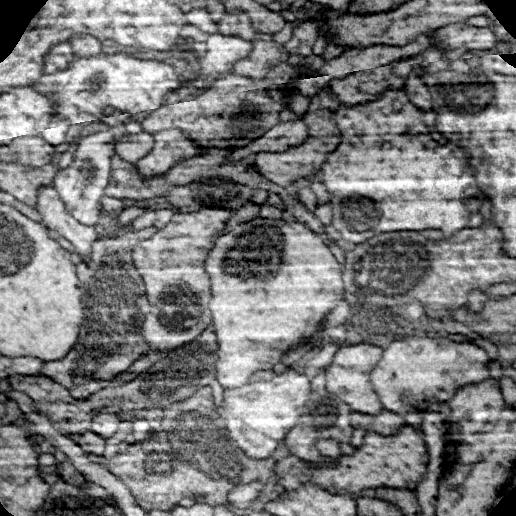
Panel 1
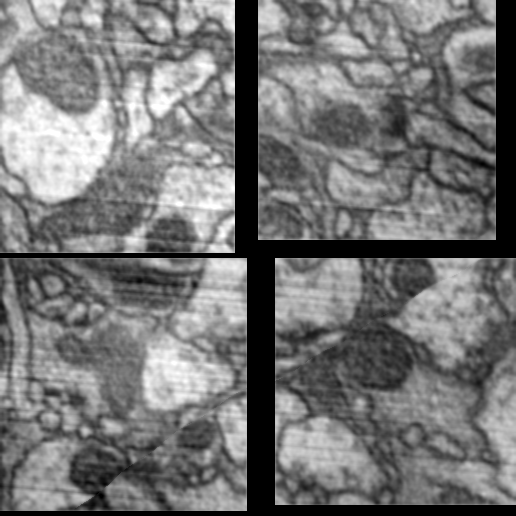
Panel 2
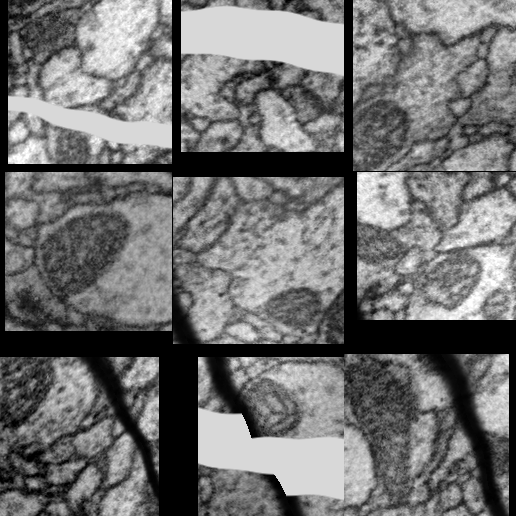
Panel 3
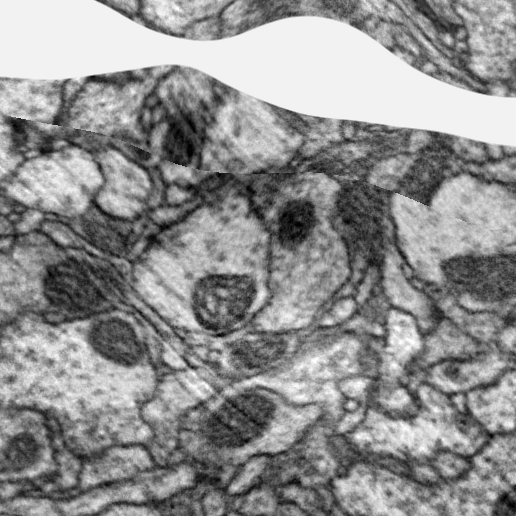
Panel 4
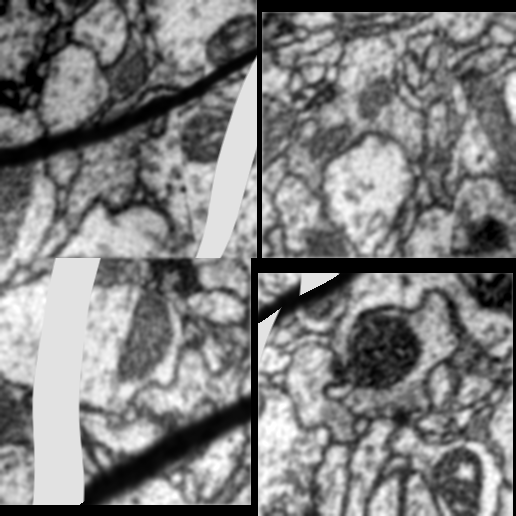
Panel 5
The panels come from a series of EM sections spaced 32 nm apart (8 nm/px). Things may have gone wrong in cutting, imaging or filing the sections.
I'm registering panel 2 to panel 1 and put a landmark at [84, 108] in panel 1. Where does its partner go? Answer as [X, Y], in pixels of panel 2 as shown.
[196, 9]

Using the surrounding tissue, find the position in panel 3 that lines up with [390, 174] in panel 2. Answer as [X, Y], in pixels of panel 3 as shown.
[195, 284]

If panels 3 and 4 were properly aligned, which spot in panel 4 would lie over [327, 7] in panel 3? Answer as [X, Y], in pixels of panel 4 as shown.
[326, 385]

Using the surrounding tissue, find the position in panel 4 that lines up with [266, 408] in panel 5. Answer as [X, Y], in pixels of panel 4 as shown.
[131, 369]

